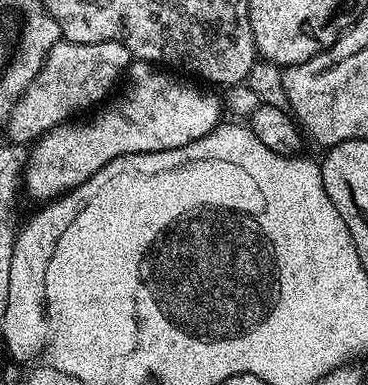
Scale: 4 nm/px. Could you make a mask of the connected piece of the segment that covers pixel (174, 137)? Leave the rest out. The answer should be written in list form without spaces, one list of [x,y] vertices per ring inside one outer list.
[[[134,60],[127,70],[129,86],[125,94],[118,101],[110,100],[109,109],[97,111],[102,113],[94,112],[93,121],[85,121],[82,125],[56,125],[36,142],[35,153],[30,154],[23,175],[27,189],[37,197],[61,195],[91,179],[91,175],[116,157],[187,147],[187,143],[195,143],[195,139],[203,139],[212,133],[223,121],[222,98],[208,93],[213,91],[192,80],[172,75],[177,76],[154,67],[148,61]]]

